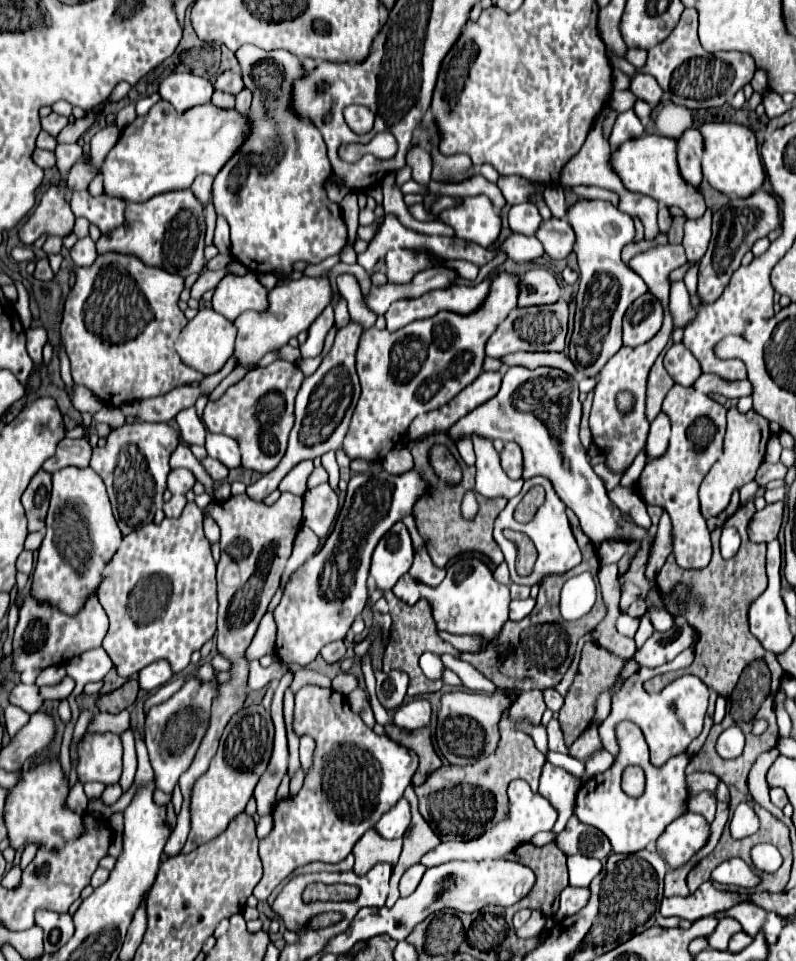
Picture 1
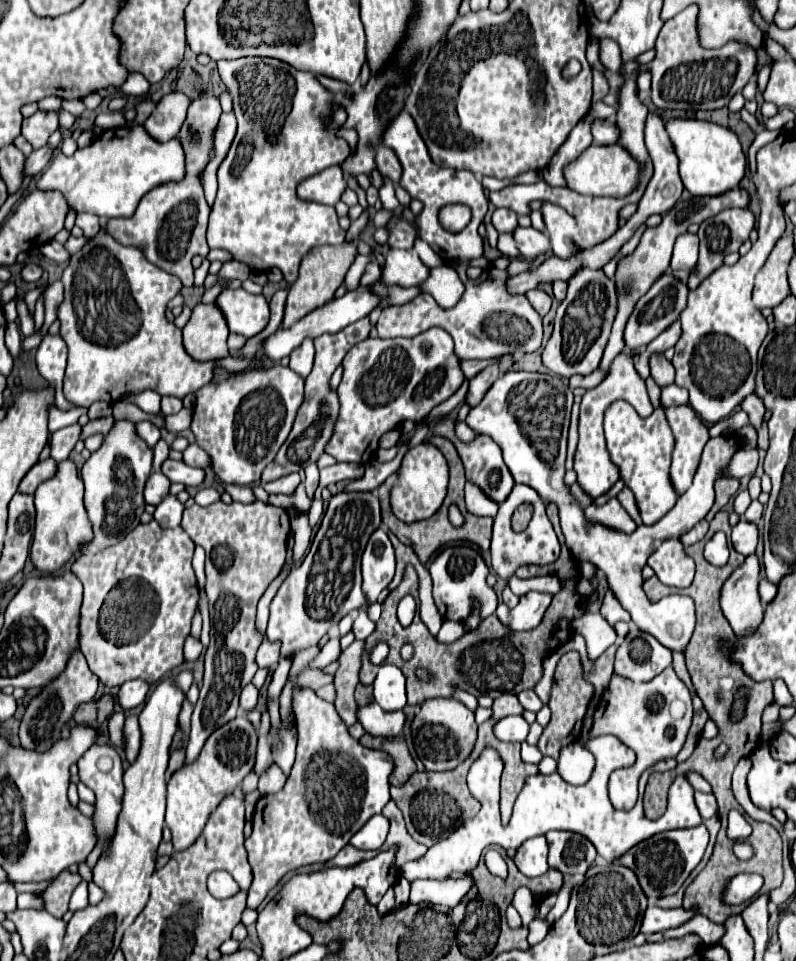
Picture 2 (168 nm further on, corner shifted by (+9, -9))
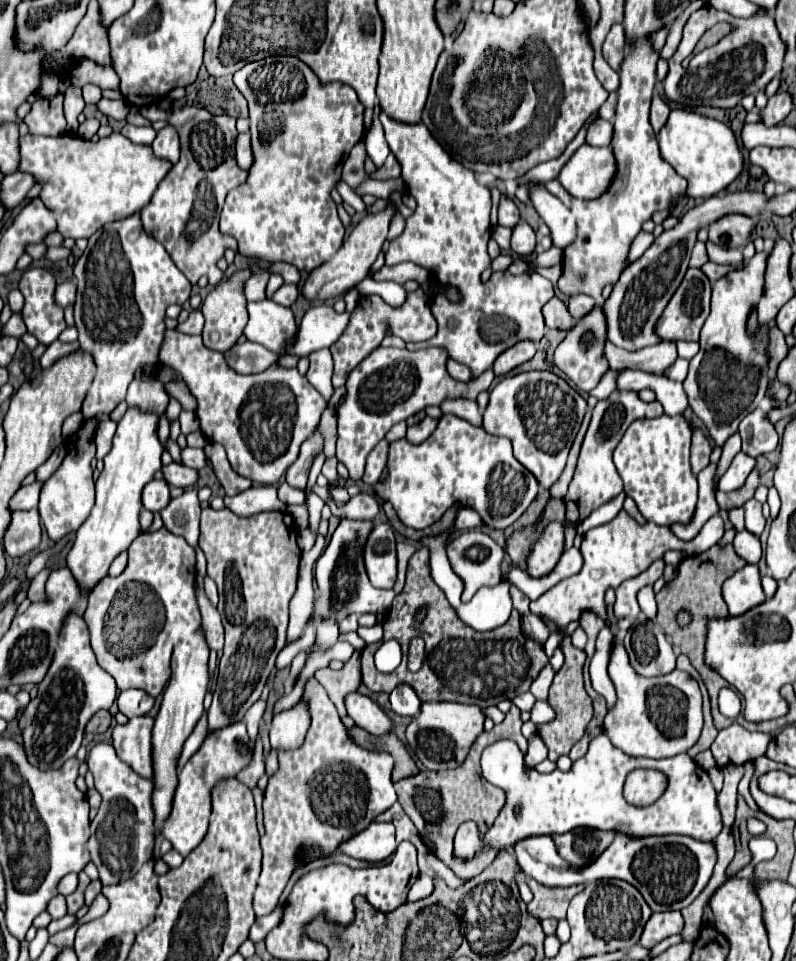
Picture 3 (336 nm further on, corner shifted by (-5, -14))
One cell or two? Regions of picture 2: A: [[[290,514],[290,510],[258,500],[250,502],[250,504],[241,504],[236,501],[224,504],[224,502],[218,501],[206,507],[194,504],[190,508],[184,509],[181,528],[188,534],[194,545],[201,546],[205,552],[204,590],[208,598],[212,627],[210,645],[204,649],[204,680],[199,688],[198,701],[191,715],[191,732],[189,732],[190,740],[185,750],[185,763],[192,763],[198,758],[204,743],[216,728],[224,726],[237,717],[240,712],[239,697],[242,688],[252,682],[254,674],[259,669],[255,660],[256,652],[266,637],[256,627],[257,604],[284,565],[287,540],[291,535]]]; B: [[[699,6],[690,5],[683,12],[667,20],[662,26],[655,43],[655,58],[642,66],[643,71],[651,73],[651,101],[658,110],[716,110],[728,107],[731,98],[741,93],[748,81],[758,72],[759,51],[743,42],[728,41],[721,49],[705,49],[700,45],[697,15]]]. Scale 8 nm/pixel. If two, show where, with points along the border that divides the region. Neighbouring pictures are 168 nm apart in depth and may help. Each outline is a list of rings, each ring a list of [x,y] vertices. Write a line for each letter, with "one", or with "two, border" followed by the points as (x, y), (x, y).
A: one
B: one

